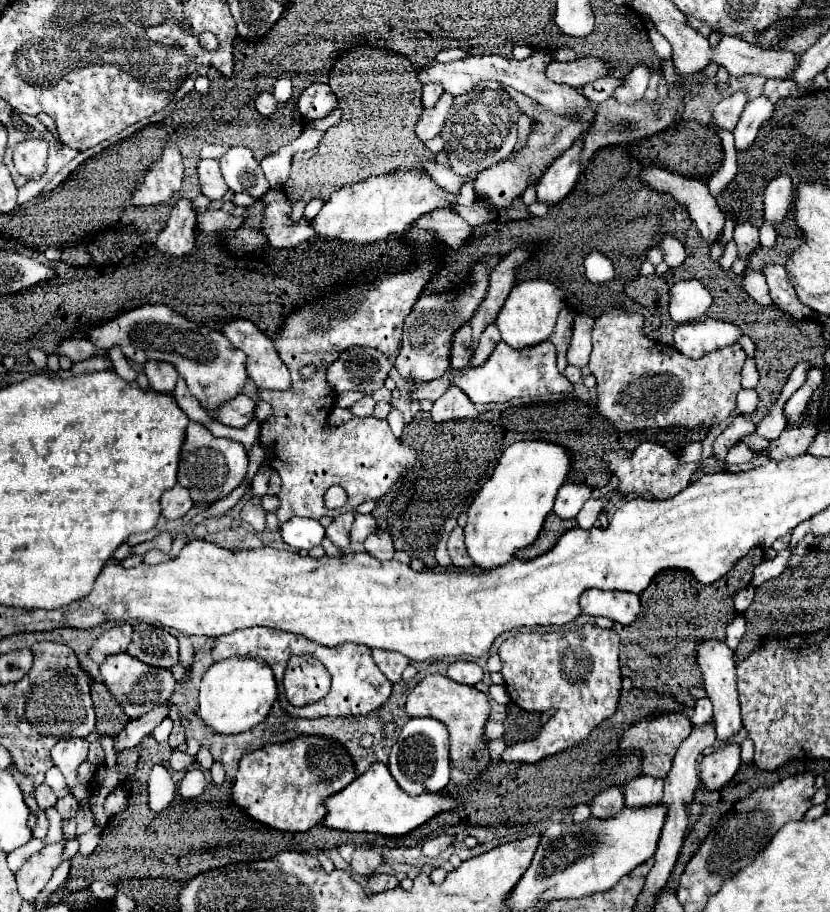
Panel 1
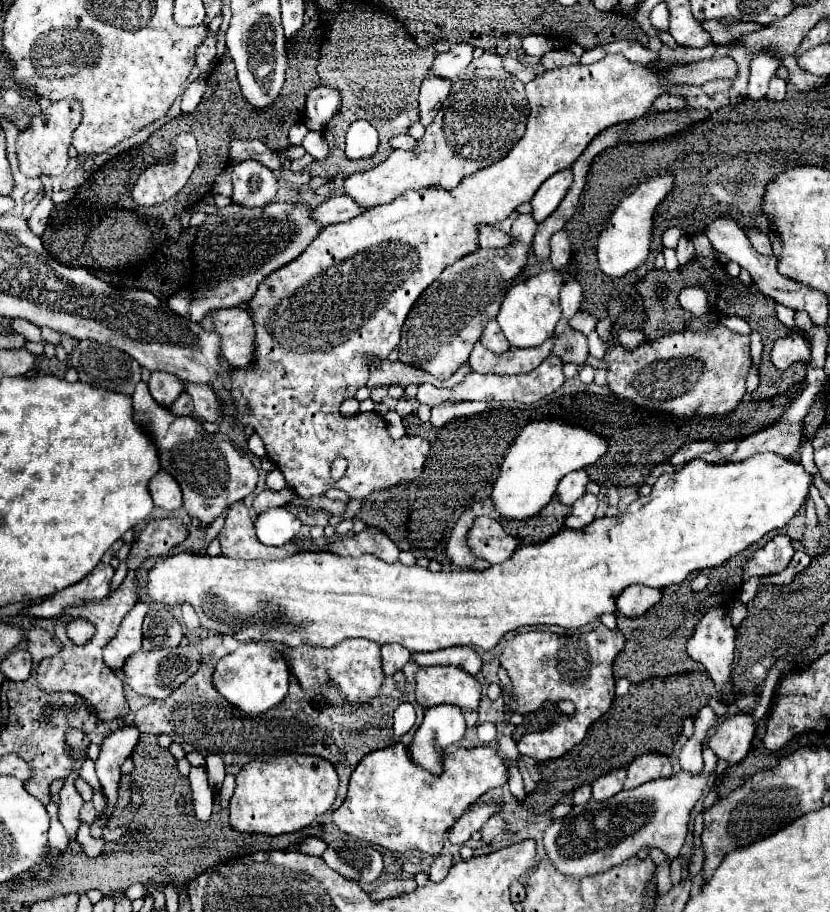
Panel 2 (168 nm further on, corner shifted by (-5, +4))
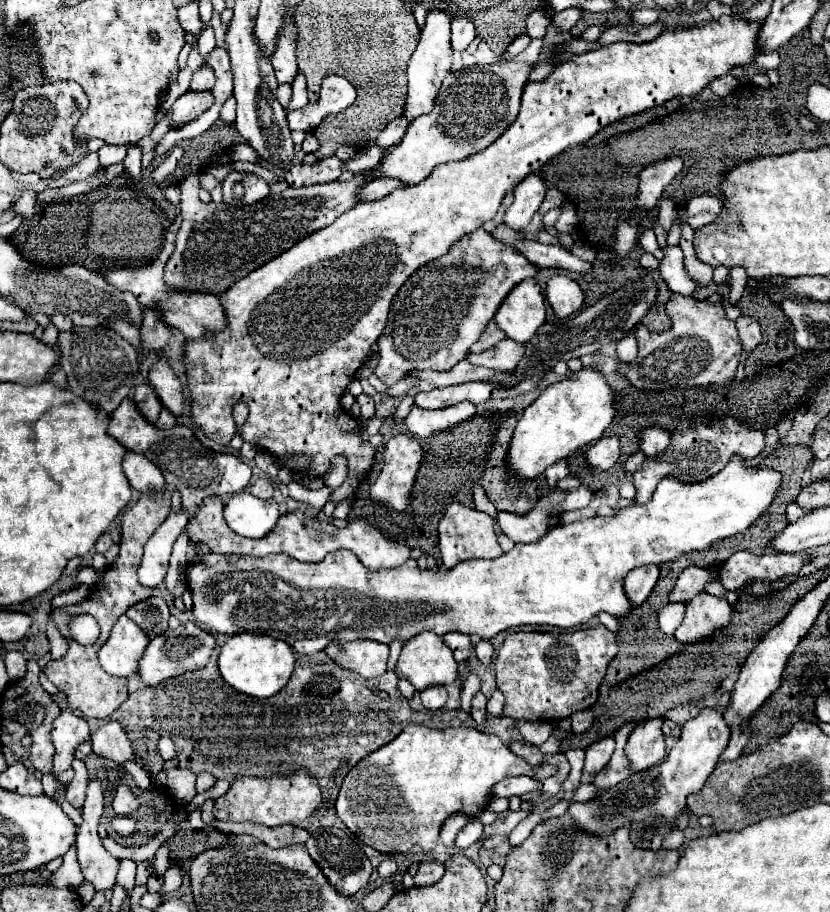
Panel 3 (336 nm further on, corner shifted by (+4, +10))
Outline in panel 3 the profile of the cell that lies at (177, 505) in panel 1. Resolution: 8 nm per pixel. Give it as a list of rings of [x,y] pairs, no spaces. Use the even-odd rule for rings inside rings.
[[[126,452],[124,460],[122,460],[122,468],[124,468],[124,474],[132,488],[136,488],[140,492],[164,490],[162,472],[150,460],[144,460],[144,456],[140,456],[136,452]]]

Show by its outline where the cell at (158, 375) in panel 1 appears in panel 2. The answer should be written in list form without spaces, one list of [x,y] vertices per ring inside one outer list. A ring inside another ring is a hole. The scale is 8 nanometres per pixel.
[[[155,372],[149,378],[149,392],[155,398],[155,402],[163,404],[163,406],[171,406],[177,396],[183,390],[183,382],[167,372]]]

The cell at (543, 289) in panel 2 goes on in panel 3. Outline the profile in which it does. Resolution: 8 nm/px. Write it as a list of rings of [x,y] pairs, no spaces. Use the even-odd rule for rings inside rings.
[[[528,278],[516,286],[502,306],[498,308],[494,322],[506,332],[508,338],[526,344],[538,326],[546,320],[546,300],[536,278]]]

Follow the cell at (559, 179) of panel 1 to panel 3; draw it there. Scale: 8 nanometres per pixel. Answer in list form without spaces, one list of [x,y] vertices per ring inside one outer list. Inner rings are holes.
[[[526,176],[514,190],[514,202],[506,208],[502,224],[512,230],[524,230],[546,196],[546,184],[540,176]]]

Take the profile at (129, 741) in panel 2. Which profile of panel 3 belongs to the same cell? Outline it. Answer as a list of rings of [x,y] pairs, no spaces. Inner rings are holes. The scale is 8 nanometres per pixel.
[[[92,780],[86,790],[86,802],[82,808],[82,824],[78,828],[76,850],[82,874],[96,890],[108,890],[116,884],[118,860],[102,846],[98,836],[98,824],[104,810],[104,790],[98,780]]]

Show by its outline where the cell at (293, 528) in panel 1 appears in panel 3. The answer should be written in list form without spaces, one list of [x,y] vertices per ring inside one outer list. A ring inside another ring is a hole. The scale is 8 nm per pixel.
[[[248,490],[230,496],[224,502],[224,520],[240,536],[262,538],[280,518],[278,504],[274,500],[260,500]]]

